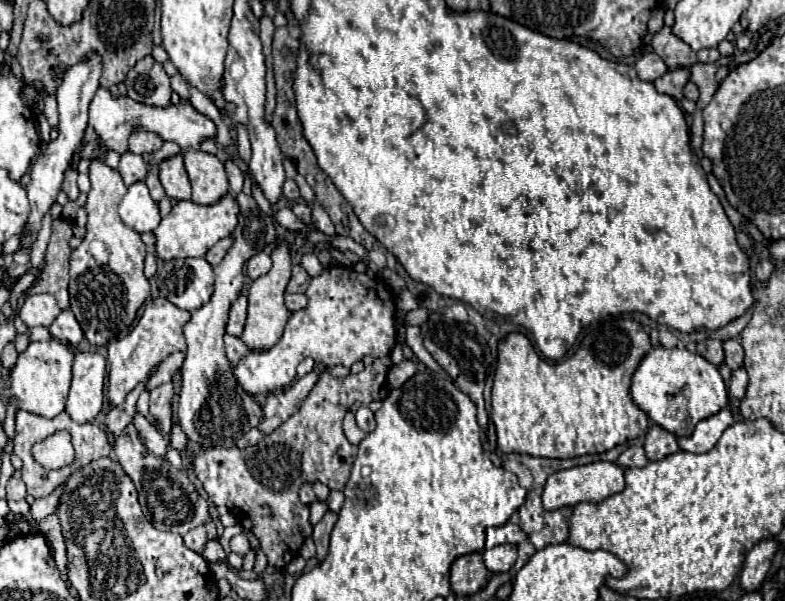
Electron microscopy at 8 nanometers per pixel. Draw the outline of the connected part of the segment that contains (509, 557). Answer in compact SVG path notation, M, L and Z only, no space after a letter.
M497 545L493 549L483 551L483 561L485 567L491 573L501 573L501 571L509 571L513 567L517 559L517 545Z

